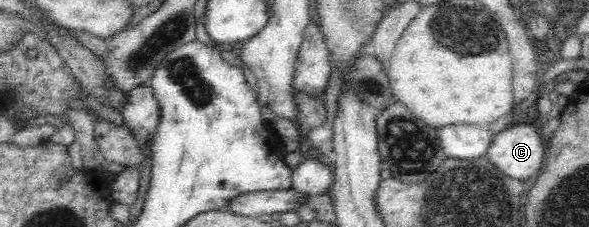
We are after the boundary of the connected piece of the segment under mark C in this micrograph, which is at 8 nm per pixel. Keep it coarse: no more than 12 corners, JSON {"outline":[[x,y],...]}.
{"outline":[[519,124],[497,132],[485,158],[513,179],[539,172],[545,135]]}

